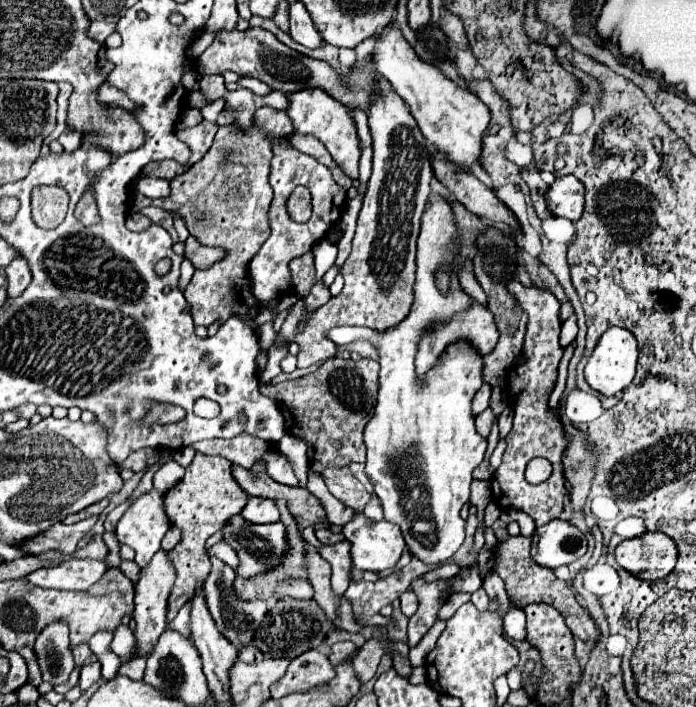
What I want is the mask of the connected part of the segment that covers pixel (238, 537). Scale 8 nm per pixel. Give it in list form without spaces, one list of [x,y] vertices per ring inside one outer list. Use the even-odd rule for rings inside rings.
[[[235,516],[229,520],[229,524],[223,528],[223,536],[225,542],[231,544],[231,548],[237,552],[239,556],[239,568],[237,568],[237,576],[245,576],[245,578],[253,578],[265,572],[271,572],[275,566],[279,566],[285,558],[285,550],[289,546],[287,540],[287,528],[283,522],[275,522],[275,524],[249,524],[245,522],[241,516]]]

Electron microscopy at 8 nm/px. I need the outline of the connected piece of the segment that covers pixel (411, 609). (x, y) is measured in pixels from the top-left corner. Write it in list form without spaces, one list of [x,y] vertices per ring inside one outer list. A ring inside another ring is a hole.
[[[407,592],[401,596],[401,610],[403,610],[405,616],[413,616],[417,606],[419,606],[419,602],[417,602],[415,596],[407,596]]]

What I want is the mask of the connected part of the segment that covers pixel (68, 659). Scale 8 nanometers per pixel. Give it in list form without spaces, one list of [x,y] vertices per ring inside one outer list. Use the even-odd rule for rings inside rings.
[[[53,622],[43,628],[35,642],[35,652],[39,654],[39,666],[43,680],[51,686],[67,682],[75,668],[73,654],[69,650],[69,628],[63,622]]]

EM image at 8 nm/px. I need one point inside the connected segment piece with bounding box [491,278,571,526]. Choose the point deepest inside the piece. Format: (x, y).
(537, 430)

